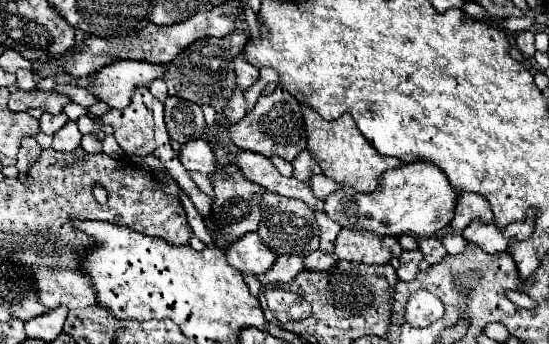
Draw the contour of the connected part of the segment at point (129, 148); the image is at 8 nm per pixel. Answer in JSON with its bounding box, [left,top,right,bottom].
[102,86,156,156]

